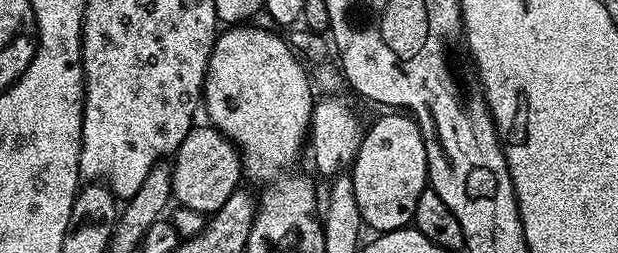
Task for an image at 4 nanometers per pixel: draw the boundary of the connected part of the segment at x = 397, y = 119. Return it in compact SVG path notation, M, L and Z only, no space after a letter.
M383 112L372 126L368 125L349 175L364 227L372 226L375 232L410 227L417 200L429 186L425 140L414 117L403 112Z

